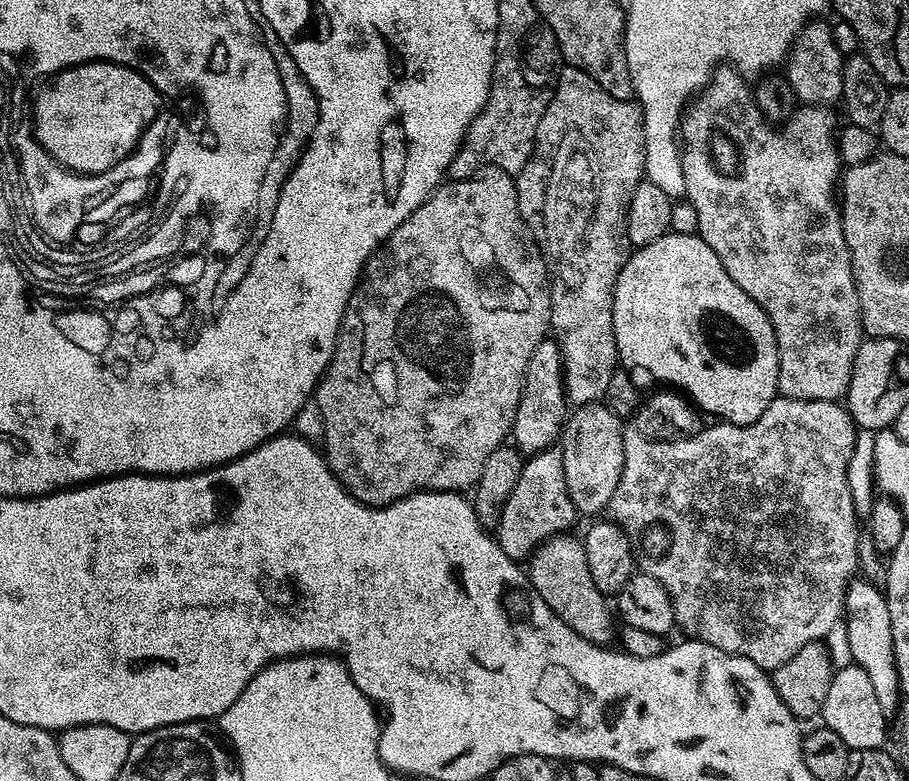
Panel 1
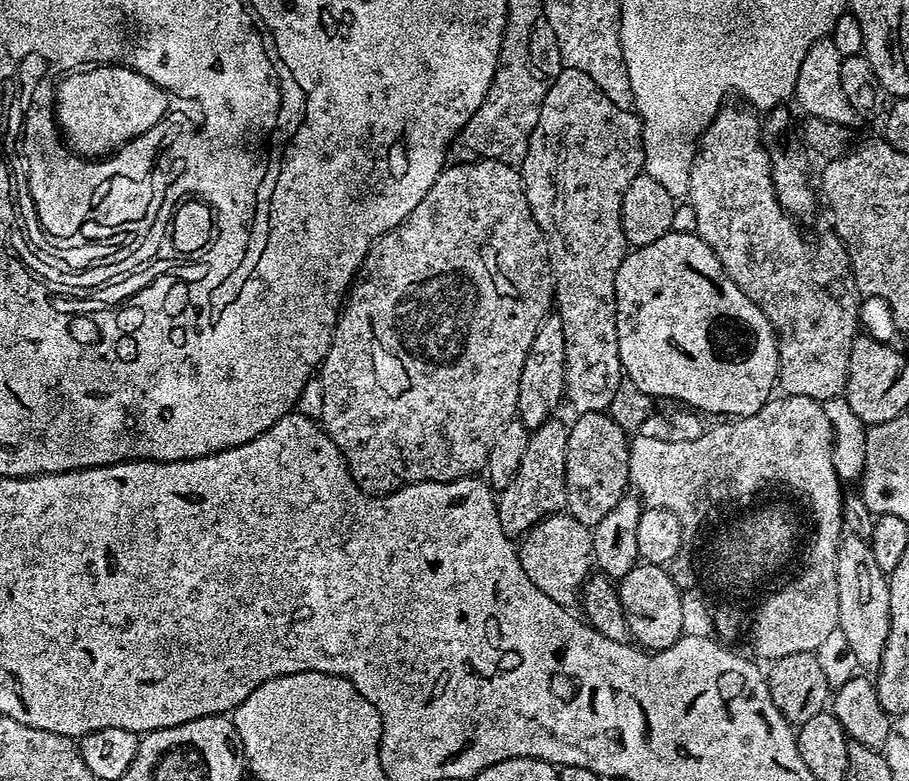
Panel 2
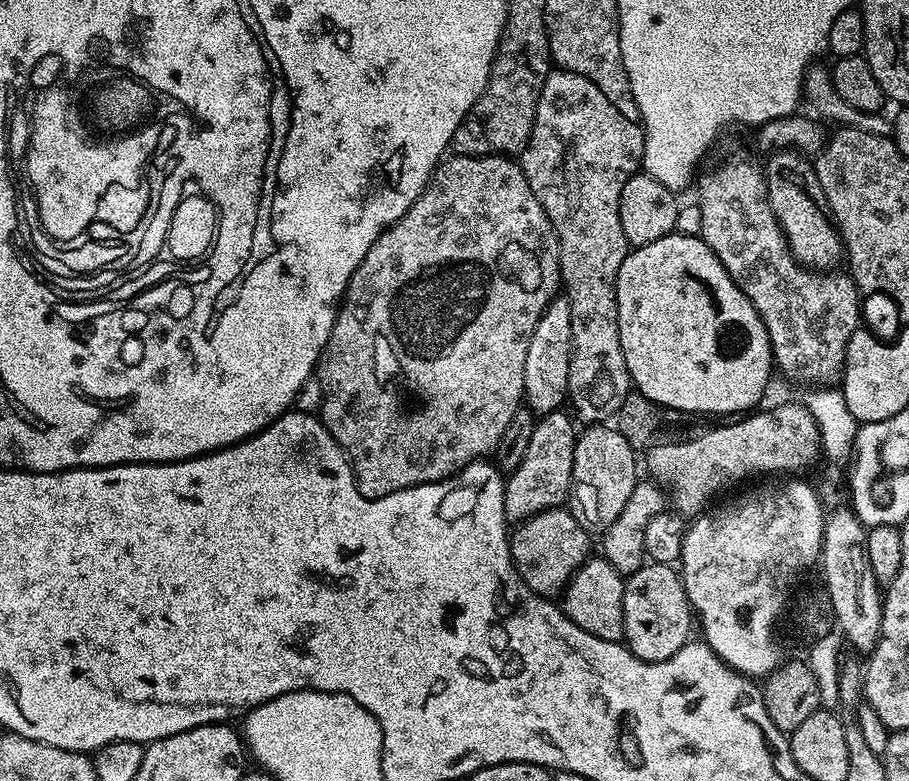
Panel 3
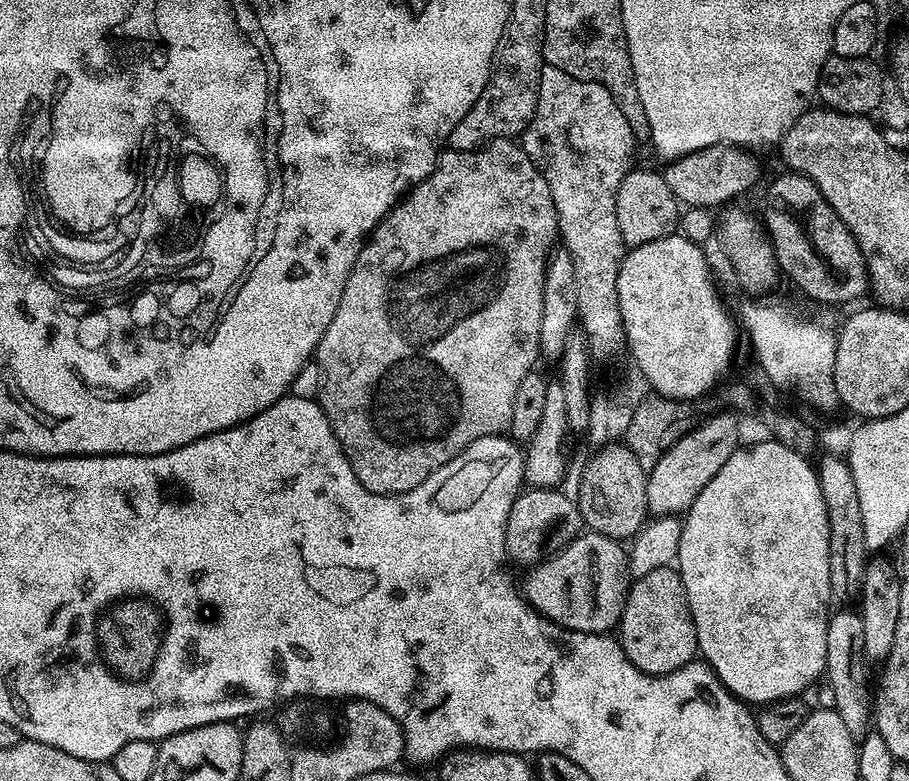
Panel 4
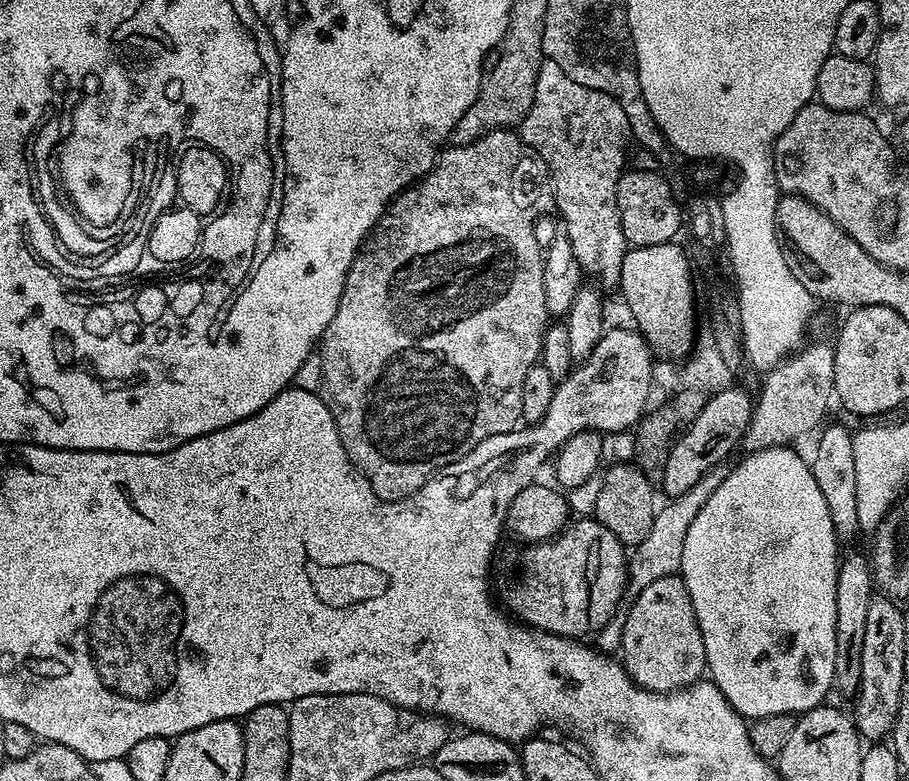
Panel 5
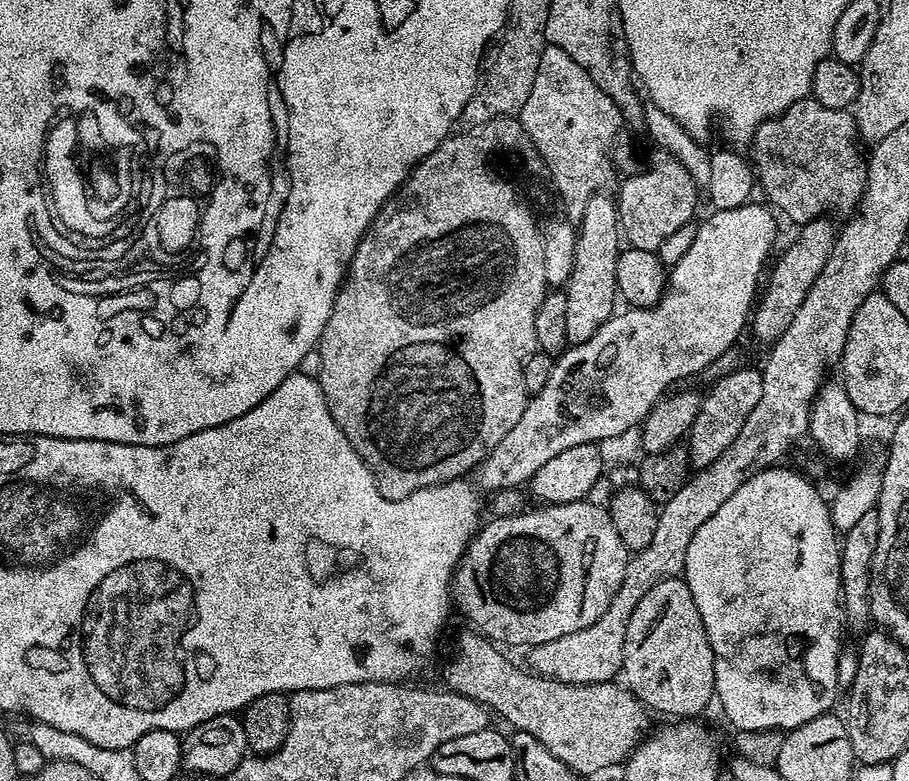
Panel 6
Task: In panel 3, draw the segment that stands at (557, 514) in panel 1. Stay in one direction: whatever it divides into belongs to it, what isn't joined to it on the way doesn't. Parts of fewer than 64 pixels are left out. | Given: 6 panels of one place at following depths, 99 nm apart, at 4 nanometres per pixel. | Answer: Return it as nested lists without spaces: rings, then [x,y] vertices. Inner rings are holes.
[[[564,410],[543,413],[533,423],[530,446],[526,446],[522,462],[518,462],[518,466],[511,469],[504,485],[505,520],[522,522],[547,508],[561,507],[569,499],[577,435],[578,428],[572,425],[571,418]]]

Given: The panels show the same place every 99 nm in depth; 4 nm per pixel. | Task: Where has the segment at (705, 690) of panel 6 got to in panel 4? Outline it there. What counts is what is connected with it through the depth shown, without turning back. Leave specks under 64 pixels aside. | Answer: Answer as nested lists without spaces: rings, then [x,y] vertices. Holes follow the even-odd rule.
[[[675,567],[655,568],[650,570],[650,574],[637,576],[631,581],[624,613],[618,625],[618,639],[624,648],[626,658],[630,658],[630,662],[638,666],[638,670],[642,670],[647,676],[670,674],[683,664],[693,663],[698,652],[696,627],[690,614],[684,583]]]

